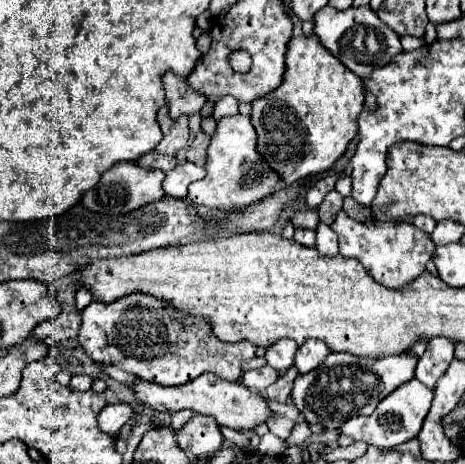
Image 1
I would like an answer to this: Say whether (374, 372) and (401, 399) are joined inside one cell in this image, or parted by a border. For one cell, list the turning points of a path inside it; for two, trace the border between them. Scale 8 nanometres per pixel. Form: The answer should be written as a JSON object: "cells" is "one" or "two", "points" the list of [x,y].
{"cells":"two","points":[[340,430],[345,421],[348,421],[351,417],[371,415],[375,407],[385,397],[390,396],[391,393],[395,392],[395,389],[415,378]]}

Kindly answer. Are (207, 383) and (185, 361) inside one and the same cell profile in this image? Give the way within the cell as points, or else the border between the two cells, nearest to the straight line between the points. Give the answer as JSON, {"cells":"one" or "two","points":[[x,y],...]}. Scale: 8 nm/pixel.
{"cells":"two","points":[[138,378],[156,383],[157,385],[172,387],[184,385],[203,373],[211,372],[227,381],[241,381]]}

